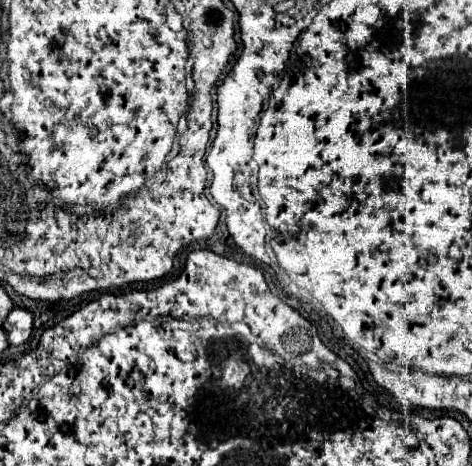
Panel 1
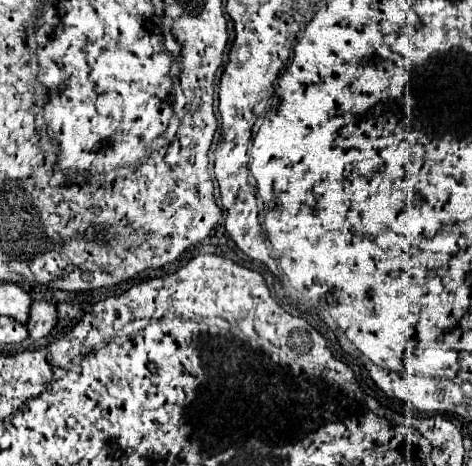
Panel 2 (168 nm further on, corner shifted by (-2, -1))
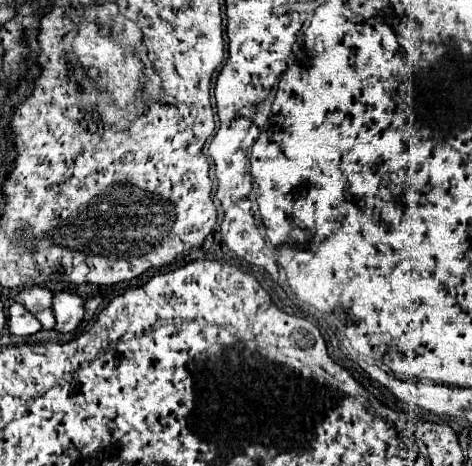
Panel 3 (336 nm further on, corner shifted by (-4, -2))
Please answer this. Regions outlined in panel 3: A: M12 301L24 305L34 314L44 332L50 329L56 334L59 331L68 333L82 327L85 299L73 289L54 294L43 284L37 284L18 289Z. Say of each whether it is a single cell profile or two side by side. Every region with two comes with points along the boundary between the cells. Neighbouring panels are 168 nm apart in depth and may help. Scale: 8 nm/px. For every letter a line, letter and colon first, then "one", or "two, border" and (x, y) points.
A: two, border (54, 294), (51, 305), (55, 319), (54, 331)

